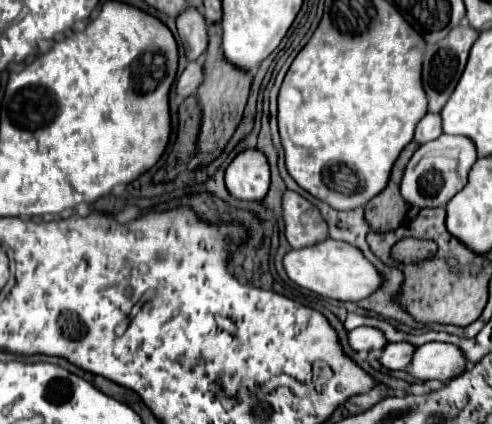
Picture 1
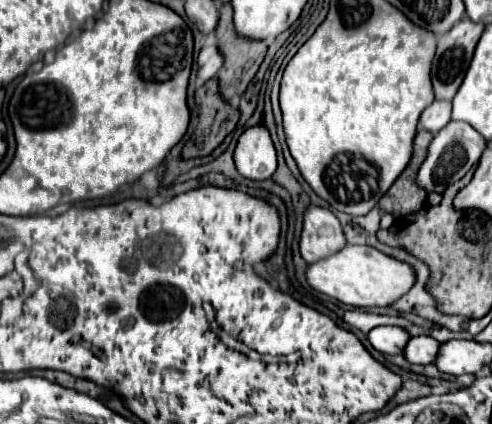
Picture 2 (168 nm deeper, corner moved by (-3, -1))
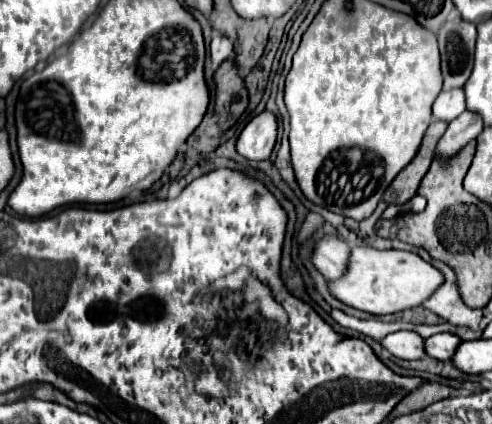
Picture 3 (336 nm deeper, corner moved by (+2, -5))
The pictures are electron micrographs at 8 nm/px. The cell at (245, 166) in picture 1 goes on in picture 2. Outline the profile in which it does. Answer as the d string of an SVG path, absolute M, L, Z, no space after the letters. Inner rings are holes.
M263 125L249 127L235 147L235 167L239 175L251 181L271 179L277 169L277 155L269 131Z

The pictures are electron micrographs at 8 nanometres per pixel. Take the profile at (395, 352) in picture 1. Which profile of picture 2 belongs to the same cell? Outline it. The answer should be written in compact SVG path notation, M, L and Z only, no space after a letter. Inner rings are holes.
M425 335L411 337L409 343L405 345L403 357L413 365L429 365L437 355L437 347L439 343L433 337L425 337Z

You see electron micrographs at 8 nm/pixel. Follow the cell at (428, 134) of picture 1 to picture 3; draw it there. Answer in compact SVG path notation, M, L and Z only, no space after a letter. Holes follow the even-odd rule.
M464 87L452 89L452 91L442 91L438 95L438 99L434 101L434 107L432 107L434 119L440 119L440 121L456 119L464 109L466 109L466 105L464 105Z

